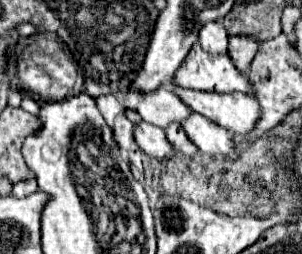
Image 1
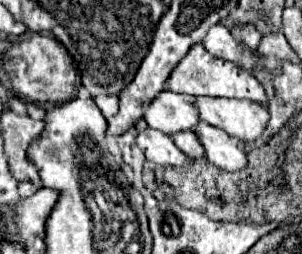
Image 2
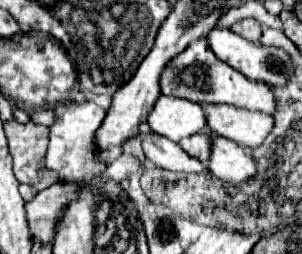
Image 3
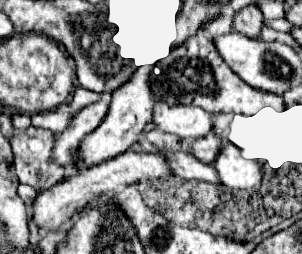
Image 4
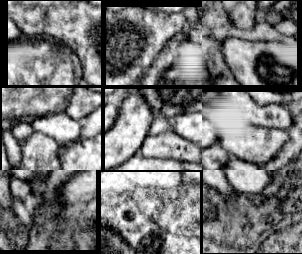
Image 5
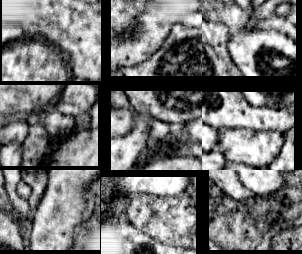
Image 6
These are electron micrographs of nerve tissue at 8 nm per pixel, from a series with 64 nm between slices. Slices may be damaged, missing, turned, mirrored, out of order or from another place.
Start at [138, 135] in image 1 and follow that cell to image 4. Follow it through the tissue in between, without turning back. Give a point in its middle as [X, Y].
[185, 166]

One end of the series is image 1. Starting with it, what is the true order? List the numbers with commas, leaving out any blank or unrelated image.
1, 2, 3, 4, 5, 6

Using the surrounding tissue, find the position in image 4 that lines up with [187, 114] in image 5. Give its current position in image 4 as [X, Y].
[183, 110]

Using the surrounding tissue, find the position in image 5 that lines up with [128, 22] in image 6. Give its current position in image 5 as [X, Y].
[123, 37]

